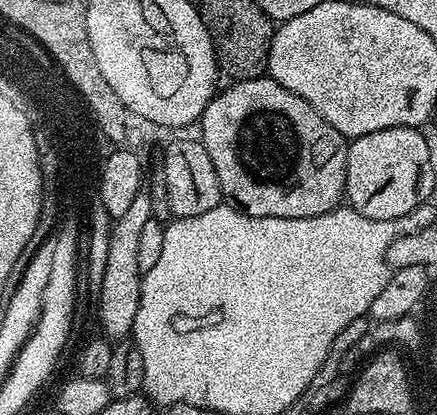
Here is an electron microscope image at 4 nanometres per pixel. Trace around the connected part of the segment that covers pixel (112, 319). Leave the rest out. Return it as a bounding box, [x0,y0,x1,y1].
[100,190,152,341]

